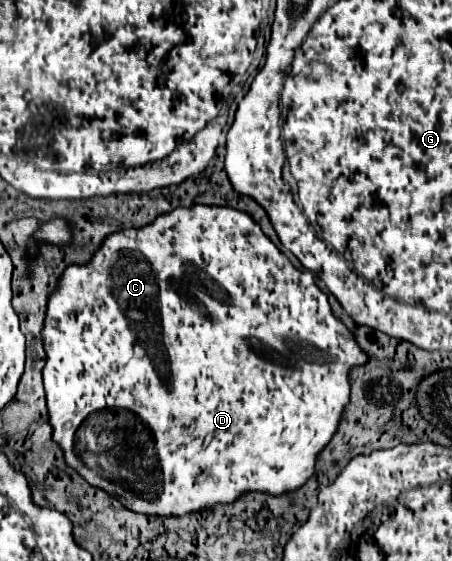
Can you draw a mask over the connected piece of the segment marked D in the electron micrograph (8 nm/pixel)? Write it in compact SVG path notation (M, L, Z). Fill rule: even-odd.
M200 204L162 214L154 220L154 224L144 228L120 230L104 240L102 248L94 254L88 266L68 266L58 282L56 292L48 300L48 314L42 336L46 350L44 388L50 424L54 428L54 440L64 450L66 464L74 468L88 484L106 490L108 494L116 496L128 510L140 514L182 516L194 510L212 508L218 502L232 504L250 490L262 490L276 496L300 488L314 474L316 454L330 442L340 424L340 416L344 406L348 404L350 394L348 370L368 360L366 352L360 350L356 340L352 338L352 332L332 316L328 298L314 284L314 276L310 272L296 270L248 214L226 206ZM124 250L136 250L136 254L144 254L144 258L152 262L152 270L156 270L156 290L160 290L160 342L156 342L156 346L154 342L152 346L144 346L144 342L136 338L136 330L132 330L132 326L124 322L124 314L120 314L120 306L116 306L116 298L112 298L112 282L108 282L108 270L112 270L112 262L116 262L116 258L120 258ZM78 458L84 462L84 466L78 466Z

